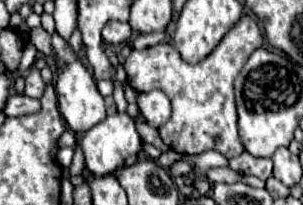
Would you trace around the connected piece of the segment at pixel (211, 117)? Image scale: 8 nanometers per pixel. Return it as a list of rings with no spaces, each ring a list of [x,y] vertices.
[[[242,16],[242,20],[222,38],[216,50],[198,64],[186,64],[178,50],[160,42],[146,50],[132,50],[124,62],[126,80],[138,92],[162,90],[172,102],[172,118],[158,130],[164,144],[180,154],[202,154],[216,150],[228,160],[244,152],[242,142],[238,140],[236,126],[236,104],[234,104],[234,78],[250,58],[250,54],[262,46],[262,34],[254,18]]]

